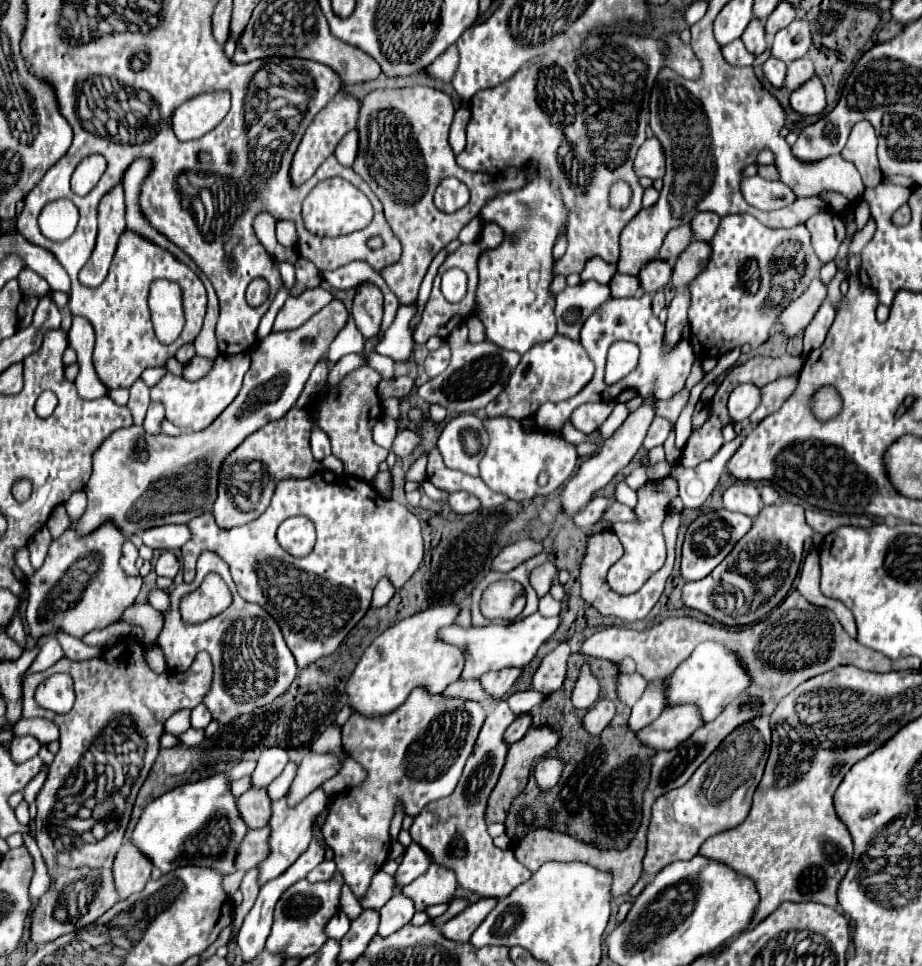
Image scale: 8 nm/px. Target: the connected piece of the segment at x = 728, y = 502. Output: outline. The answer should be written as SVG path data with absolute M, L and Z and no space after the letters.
M751 483L731 485L723 493L723 505L729 511L737 511L737 513L743 513L743 515L749 515L749 517L757 517L763 509L759 489Z

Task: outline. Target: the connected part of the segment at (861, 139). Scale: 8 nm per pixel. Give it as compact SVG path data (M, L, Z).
M859 121L853 127L841 157L849 159L859 169L865 187L875 187L883 179L877 163L877 135L871 123Z

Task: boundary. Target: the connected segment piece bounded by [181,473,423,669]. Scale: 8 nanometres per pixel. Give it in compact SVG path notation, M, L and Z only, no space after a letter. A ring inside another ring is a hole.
M317 473L309 479L281 481L267 511L259 519L243 527L235 527L229 531L219 529L211 513L199 515L197 519L191 519L187 525L193 533L193 539L185 543L185 547L181 547L185 583L191 583L195 579L195 563L201 551L207 549L221 555L231 567L231 575L235 585L239 587L239 595L245 601L263 605L273 615L273 619L277 619L299 669L315 663L321 657L331 655L341 645L349 631L367 613L373 589L379 583L379 579L387 577L395 589L401 589L417 571L423 559L419 519L405 505L385 499L383 495L377 495L377 491L373 491L373 485L361 479L339 477L335 473ZM293 515L309 517L317 529L315 549L301 559L289 555L279 543L275 543L277 527L283 523L283 519Z

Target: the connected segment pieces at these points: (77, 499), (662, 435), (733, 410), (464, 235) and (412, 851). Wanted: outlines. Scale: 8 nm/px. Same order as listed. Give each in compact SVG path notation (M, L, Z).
M75 491L75 493L69 497L69 501L65 503L65 507L67 507L67 513L71 515L73 521L79 519L81 511L85 511L85 503L87 503L87 497L85 497L83 491Z
M655 417L653 423L651 423L651 427L649 427L649 431L647 431L647 437L643 441L643 447L649 451L649 449L653 449L657 445L663 445L663 441L669 435L669 429L671 429L671 423L667 419Z
M741 383L733 389L729 397L729 415L735 423L743 421L757 409L759 403L761 403L761 389L755 387L753 383Z
M473 219L473 223L469 223L469 225L465 225L465 227L461 229L459 241L461 241L461 243L473 243L475 237L479 235L479 231L481 231L481 221L479 221L479 219Z
M411 843L399 863L397 873L395 873L395 889L401 891L405 885L409 885L419 875L423 875L427 871L429 863L431 863L429 855L417 843Z

